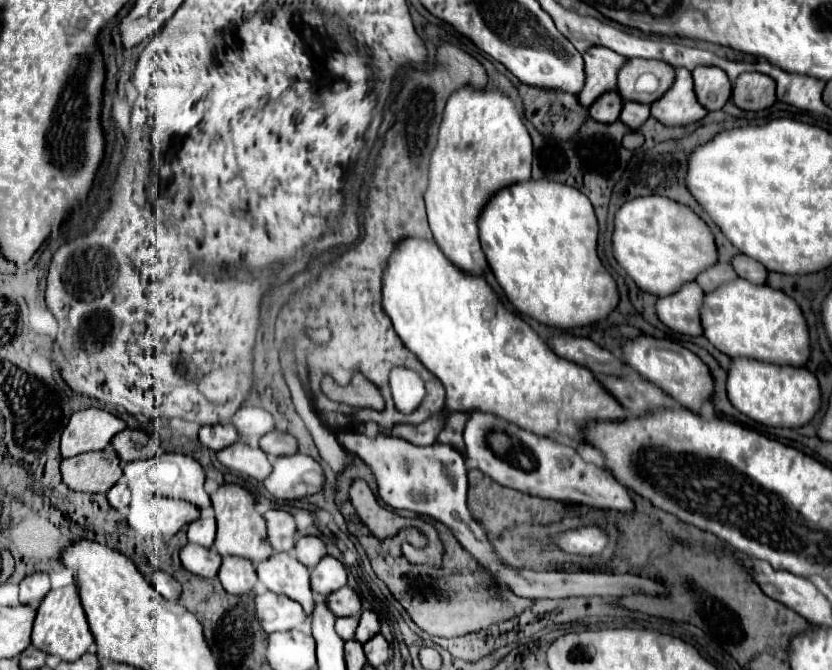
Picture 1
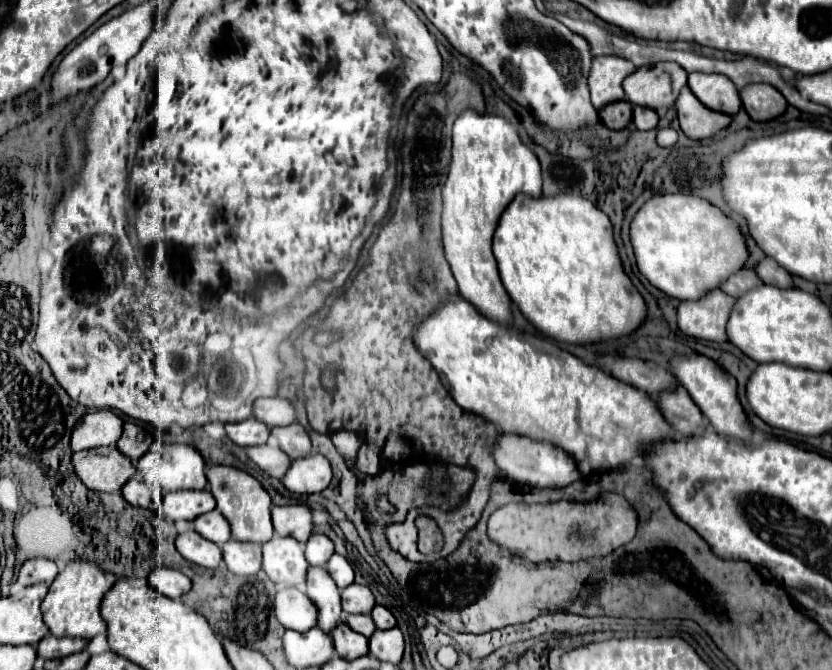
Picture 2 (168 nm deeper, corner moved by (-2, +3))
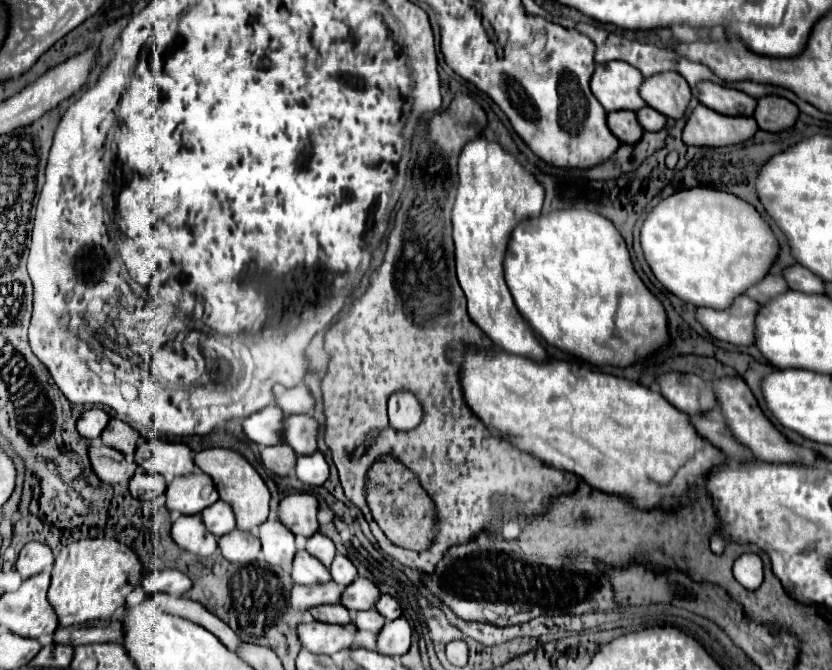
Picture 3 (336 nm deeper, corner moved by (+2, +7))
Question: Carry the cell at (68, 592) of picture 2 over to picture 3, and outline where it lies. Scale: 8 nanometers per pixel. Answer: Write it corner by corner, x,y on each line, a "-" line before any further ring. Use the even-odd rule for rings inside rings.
106,538
78,540
64,546
54,562
48,602
52,604
60,626
108,620
120,606
126,604
126,596
138,584
140,576
142,564
128,546

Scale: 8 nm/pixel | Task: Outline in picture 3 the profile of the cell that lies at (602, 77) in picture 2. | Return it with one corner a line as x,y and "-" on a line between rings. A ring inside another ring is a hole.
620,60
608,64
596,64
590,78
590,90
606,112
614,110
640,110
644,100
638,94
642,74

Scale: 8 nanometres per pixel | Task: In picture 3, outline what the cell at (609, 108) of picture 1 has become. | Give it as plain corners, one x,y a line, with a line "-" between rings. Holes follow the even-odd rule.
616,110
608,114
608,128
614,136
622,138
624,144
634,144
642,136
642,126
636,120
636,112
632,110

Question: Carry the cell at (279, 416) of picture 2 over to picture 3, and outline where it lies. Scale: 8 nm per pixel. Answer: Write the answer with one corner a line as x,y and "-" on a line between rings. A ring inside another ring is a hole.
280,384
274,386
274,406
278,406
284,416
290,414
312,414
314,398
306,386
284,388

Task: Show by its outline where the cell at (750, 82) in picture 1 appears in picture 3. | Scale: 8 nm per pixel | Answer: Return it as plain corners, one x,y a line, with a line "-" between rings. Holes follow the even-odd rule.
762,96
758,98
756,110
754,110
754,120
762,130
768,132
780,132
790,126
794,126
798,118
798,108
790,100
782,96

